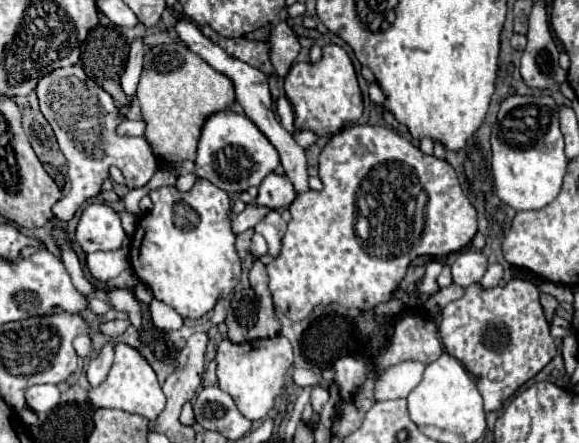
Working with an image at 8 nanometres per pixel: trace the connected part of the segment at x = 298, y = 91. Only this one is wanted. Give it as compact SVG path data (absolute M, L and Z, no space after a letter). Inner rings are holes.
M326 44L322 46L322 60L318 64L294 64L286 76L286 96L290 98L290 102L294 104L296 110L296 130L312 130L318 136L328 136L334 134L338 130L342 130L346 124L356 122L362 116L362 92L356 80L356 72L352 66L352 60L348 56L348 52L338 46L338 44Z

